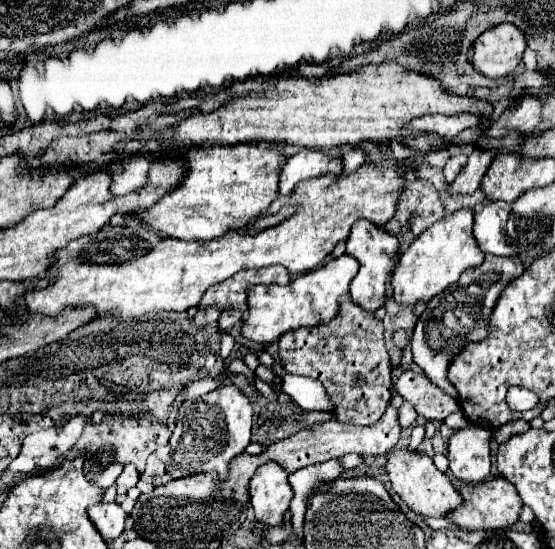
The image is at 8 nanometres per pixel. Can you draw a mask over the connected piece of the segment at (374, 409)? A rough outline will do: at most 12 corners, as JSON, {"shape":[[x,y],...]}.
{"shape":[[350,299],[278,341],[288,373],[324,385],[342,423],[394,393],[384,325]]}

